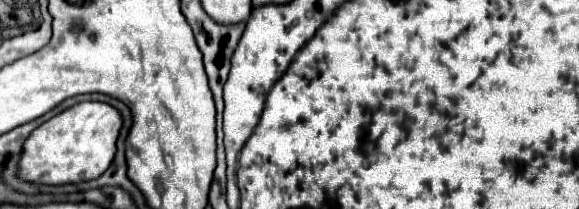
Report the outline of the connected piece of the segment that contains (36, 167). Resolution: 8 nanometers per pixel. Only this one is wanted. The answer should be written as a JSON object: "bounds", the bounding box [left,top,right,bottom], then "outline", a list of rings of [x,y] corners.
{"bounds":[17,102,121,186],"outline":[[[79,102],[57,116],[49,118],[43,126],[35,128],[23,142],[17,176],[31,184],[61,186],[77,184],[99,178],[113,162],[115,142],[121,130],[119,112],[105,102]]]}

